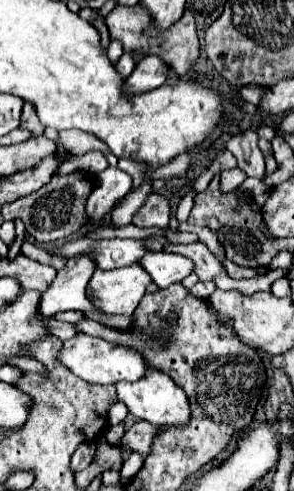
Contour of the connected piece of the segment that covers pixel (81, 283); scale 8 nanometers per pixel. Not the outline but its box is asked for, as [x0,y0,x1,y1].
[41,255,95,317]

